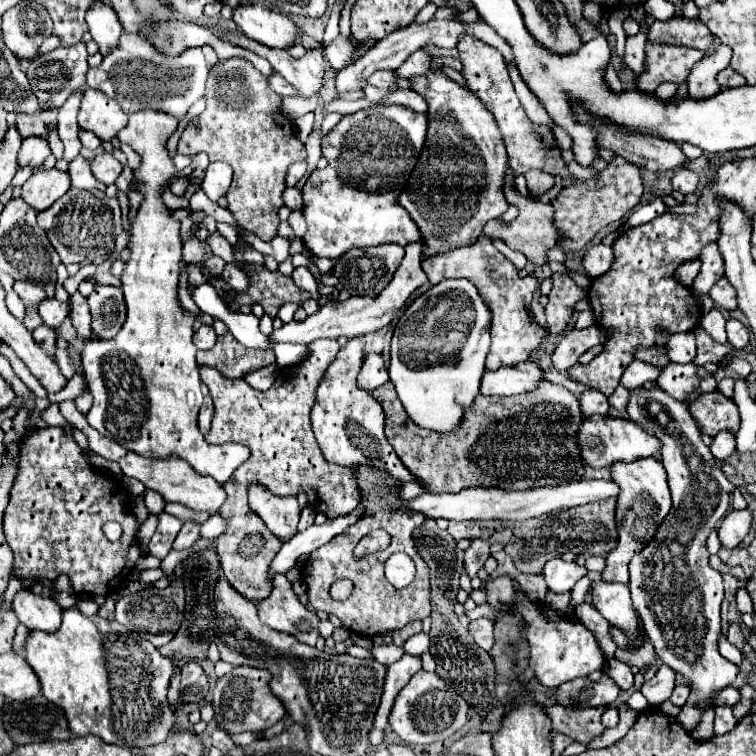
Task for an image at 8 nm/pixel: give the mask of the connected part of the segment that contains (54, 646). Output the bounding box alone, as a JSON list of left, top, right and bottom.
[26,607,178,749]

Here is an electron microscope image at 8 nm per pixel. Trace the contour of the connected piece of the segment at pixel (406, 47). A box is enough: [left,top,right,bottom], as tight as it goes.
[336,17,518,91]

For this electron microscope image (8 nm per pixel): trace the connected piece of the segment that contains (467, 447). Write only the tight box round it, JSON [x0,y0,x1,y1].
[374,381,586,493]

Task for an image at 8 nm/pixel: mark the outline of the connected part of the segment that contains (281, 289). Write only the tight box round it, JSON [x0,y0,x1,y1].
[236,265,310,305]

